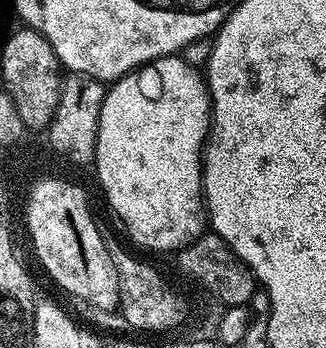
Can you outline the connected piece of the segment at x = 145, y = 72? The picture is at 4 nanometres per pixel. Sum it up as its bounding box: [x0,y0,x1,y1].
[94,57,212,253]

